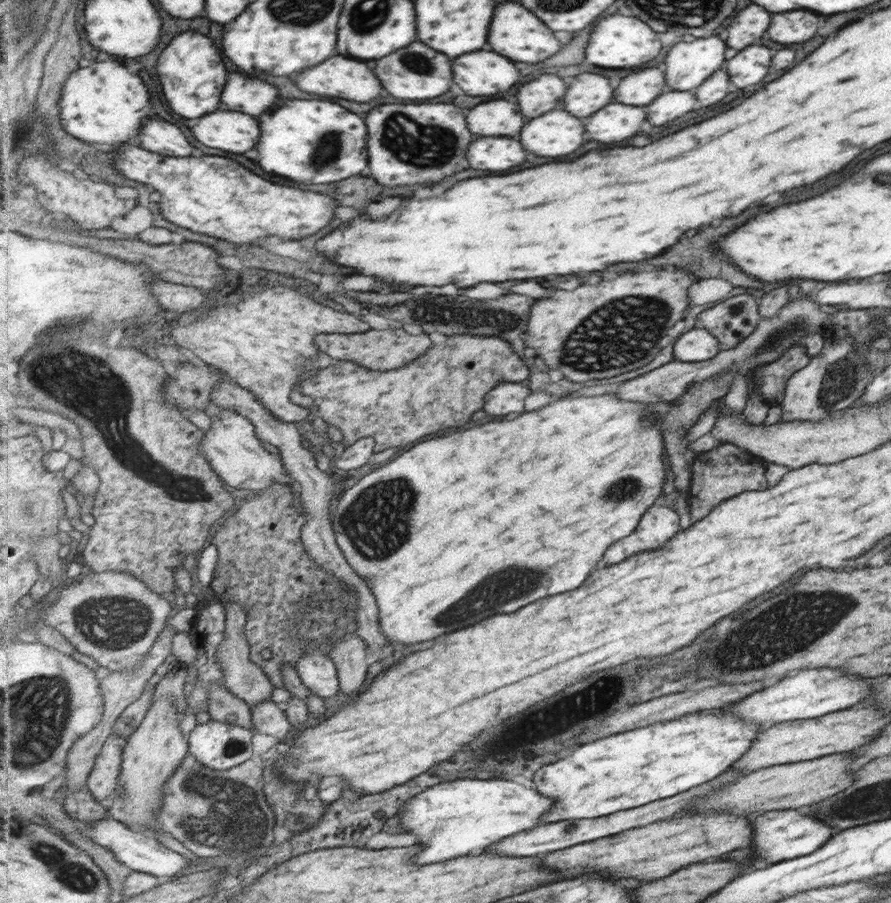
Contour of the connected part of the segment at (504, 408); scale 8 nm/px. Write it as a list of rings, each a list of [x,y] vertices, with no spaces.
[[[501,383],[495,390],[487,394],[487,406],[485,410],[495,416],[505,416],[513,412],[525,412],[525,400],[531,394],[531,390],[521,383]]]

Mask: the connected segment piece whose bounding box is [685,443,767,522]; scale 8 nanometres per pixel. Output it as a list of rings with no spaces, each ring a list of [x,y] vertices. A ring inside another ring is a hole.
[[[727,443],[713,447],[707,452],[697,453],[691,464],[689,491],[685,498],[690,508],[691,521],[697,522],[716,504],[733,497],[733,494],[767,488],[764,466],[765,462],[761,458]]]

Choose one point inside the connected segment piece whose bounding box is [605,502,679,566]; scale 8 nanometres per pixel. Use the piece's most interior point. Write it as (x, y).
(660, 522)

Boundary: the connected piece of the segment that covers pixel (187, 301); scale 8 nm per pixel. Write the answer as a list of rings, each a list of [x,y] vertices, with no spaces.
[[[163,280],[163,282],[151,284],[150,289],[158,297],[162,308],[173,312],[175,317],[195,308],[203,309],[201,304],[207,300],[207,297],[203,295],[204,291],[191,287],[187,282],[173,284],[169,280]]]

